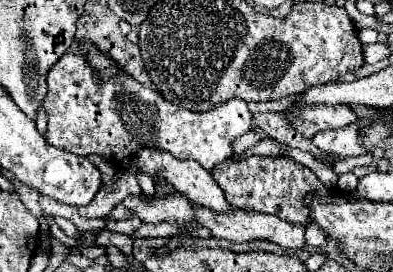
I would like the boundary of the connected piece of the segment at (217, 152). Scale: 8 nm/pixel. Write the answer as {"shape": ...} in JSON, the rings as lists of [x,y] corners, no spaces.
{"shape":[[[73,52],[63,54],[49,70],[47,94],[41,106],[49,118],[45,138],[53,146],[77,156],[101,154],[111,164],[121,164],[141,146],[153,146],[169,150],[175,158],[197,160],[205,170],[213,170],[215,164],[229,158],[229,142],[251,130],[251,112],[241,98],[209,112],[189,112],[139,84],[127,72],[99,86],[85,60]]]}

